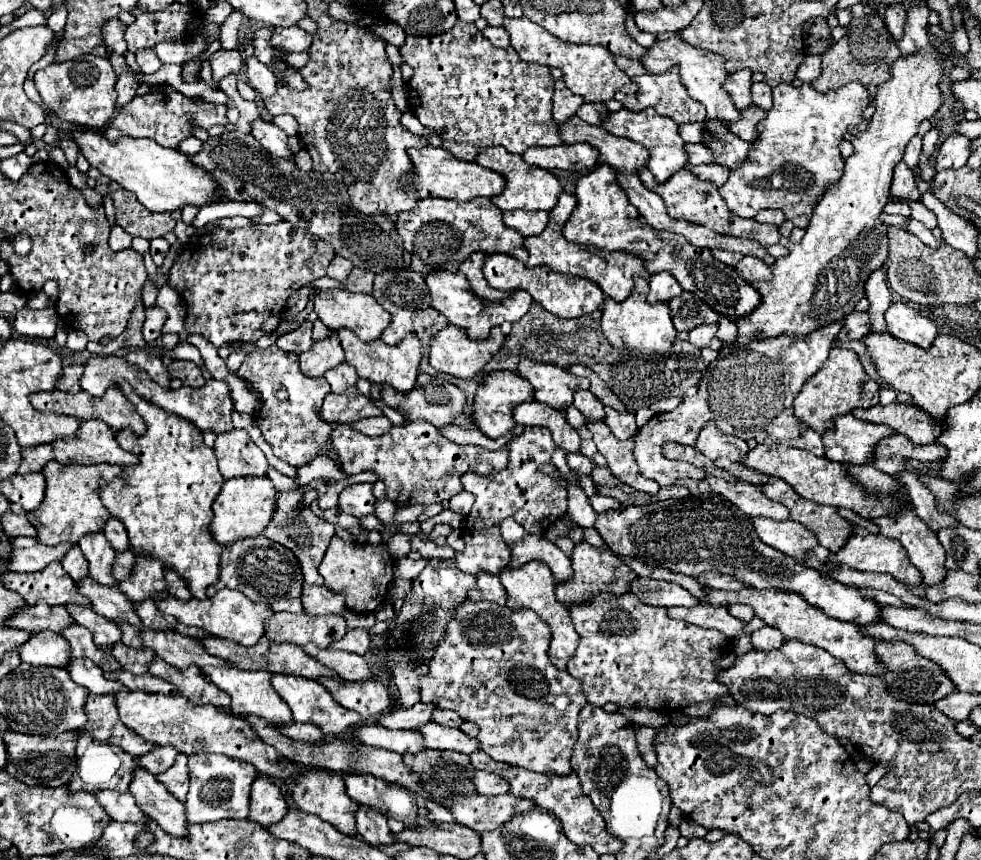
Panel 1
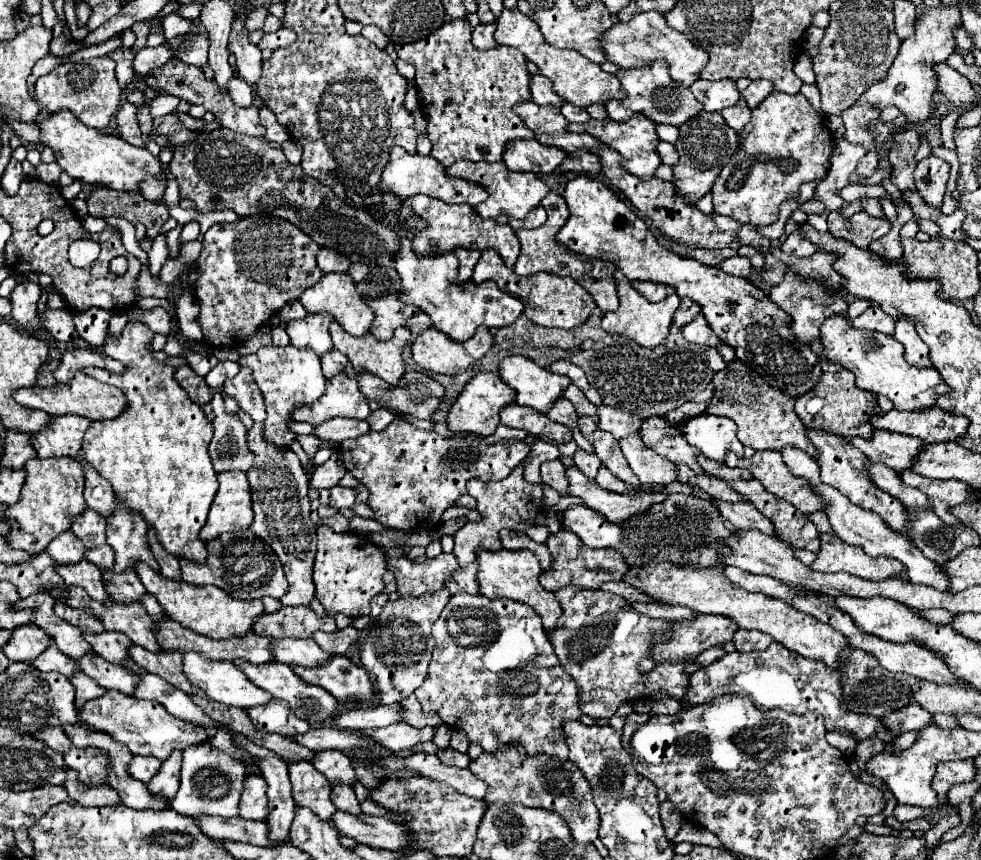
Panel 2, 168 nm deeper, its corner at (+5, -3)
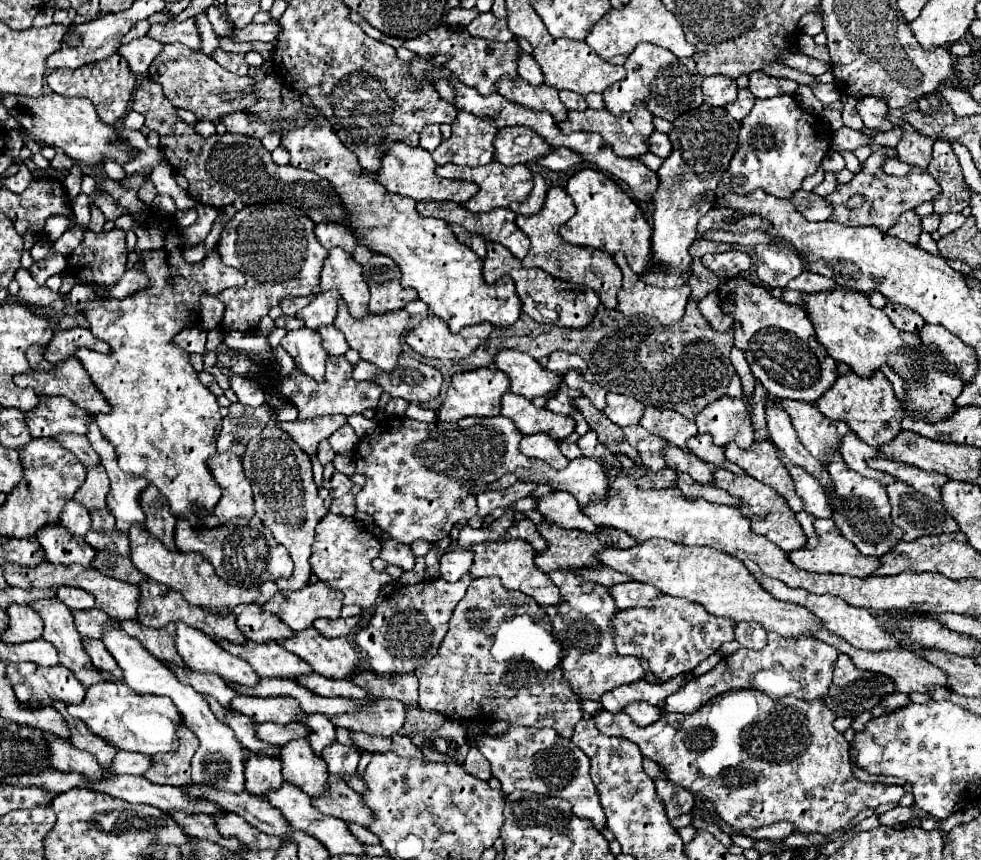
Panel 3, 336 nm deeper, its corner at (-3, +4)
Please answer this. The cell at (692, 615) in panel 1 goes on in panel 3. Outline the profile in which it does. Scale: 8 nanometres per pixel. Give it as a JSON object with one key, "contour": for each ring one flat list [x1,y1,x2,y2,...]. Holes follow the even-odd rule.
{"contour":[[626,582,626,584,616,584,610,588,616,606,620,610,624,608,636,608,636,606,644,606,652,600,656,600,656,596,662,596,662,592,658,588,652,588,648,584,642,582]]}

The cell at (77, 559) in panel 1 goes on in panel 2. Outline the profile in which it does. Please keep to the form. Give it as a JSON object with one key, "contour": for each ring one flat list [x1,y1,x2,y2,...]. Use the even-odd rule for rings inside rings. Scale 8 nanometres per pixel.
{"contour":[[64,531,56,539,52,539,48,553,58,565,72,565,84,559,84,545,80,543,80,539,76,539,76,535,72,535,72,531]]}

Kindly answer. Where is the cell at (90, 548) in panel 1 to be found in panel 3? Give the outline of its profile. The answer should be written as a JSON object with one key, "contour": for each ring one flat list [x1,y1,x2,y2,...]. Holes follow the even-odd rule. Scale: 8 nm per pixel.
{"contour":[[102,466,88,470,86,480,82,484,82,488,76,492,74,500,78,504,84,504,88,508,88,512,100,512,106,508,106,496,110,492,110,480,104,472]]}

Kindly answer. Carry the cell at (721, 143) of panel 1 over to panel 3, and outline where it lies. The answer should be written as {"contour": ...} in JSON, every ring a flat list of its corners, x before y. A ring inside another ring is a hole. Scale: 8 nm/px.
{"contour":[[702,104,700,108,676,118,674,130,668,134,672,140,672,154,658,170,660,188,654,196,656,206,652,248,658,248,654,256,660,264,668,266,668,270,664,268,664,272,660,270,644,274,642,280,646,284,660,288,680,288,688,284,692,262,688,248,696,238,698,220,712,208,708,196,712,196,712,192,720,184,722,174,728,170,728,164,738,146,738,132,740,124,732,120,724,108,714,108,708,104],[700,196,704,196,704,200,700,200]]}

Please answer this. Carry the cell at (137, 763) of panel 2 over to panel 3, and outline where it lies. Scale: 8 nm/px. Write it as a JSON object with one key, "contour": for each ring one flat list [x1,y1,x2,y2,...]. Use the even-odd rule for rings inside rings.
{"contour":[[118,752,112,764,112,772,116,774,144,774,146,768,152,768,152,756,132,754,132,752]]}

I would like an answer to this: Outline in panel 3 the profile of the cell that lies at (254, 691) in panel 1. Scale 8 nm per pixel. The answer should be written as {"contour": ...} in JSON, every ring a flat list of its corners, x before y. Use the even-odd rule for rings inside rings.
{"contour":[[182,622,176,624,174,642,176,642,178,654,182,656,182,660,190,670,218,674,224,682,240,684,246,688,252,688,252,684,260,680,246,660,226,652,214,640,210,640,204,632,198,632,192,626,186,626]]}

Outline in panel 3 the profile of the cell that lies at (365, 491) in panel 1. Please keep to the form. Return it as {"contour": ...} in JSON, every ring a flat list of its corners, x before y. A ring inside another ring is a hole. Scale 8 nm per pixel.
{"contour":[[334,472,330,484,332,484,332,490,334,490,334,498,340,498,340,496,348,494,352,490,352,486,354,486,352,480,346,474,340,474,340,472]]}

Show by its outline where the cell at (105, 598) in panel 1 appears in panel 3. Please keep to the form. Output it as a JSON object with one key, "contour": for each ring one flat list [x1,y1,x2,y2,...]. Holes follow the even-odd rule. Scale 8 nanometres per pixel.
{"contour":[[60,524,42,528,36,540,44,548,46,560,52,564,80,564,90,568,96,558,96,550,92,546,80,538,72,538]]}

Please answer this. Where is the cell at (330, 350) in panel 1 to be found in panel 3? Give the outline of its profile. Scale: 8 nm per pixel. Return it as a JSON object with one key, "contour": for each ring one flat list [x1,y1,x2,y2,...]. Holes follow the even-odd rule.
{"contour":[[334,290,318,292,314,300,306,308,302,308,296,316,304,320,306,328,312,328,312,330,320,330,322,326,332,326,336,308,338,308,338,300,340,300,338,292]]}

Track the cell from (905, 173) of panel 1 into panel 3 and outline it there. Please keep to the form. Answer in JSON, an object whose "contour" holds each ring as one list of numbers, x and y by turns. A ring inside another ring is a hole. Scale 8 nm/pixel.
{"contour":[[888,114,888,119,892,123,898,123,904,128,904,136,900,138,900,142,896,146,896,158,900,162,906,162,910,166,926,170,934,140,930,136,924,136,924,134,916,132,916,128,910,128,910,124,900,118]]}

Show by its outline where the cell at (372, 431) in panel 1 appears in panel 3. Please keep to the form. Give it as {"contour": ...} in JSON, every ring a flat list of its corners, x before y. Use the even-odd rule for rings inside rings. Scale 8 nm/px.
{"contour":[[320,416,320,418,312,418,312,420,294,420,294,422,280,422,280,428,284,432,288,432,294,442,304,448,304,452,314,458,316,456,316,448,322,440,330,438,332,432,336,432,338,428,342,428,344,424,348,424,346,416]]}

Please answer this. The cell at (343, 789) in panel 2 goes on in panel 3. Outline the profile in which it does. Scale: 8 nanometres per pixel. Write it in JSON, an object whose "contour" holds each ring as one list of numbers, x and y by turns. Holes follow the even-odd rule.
{"contour":[[332,744,322,752,322,758,328,764,328,772,334,774,338,780,346,780,356,772,360,754,354,748,342,746,342,744]]}

